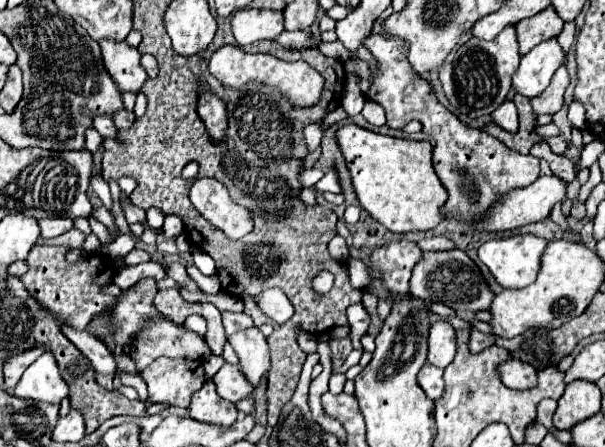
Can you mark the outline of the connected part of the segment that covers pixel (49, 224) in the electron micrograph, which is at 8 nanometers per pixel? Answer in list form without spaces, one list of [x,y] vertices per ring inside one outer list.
[[[40,218],[38,226],[40,226],[42,238],[54,238],[56,234],[68,232],[72,228],[72,220],[70,218]]]

